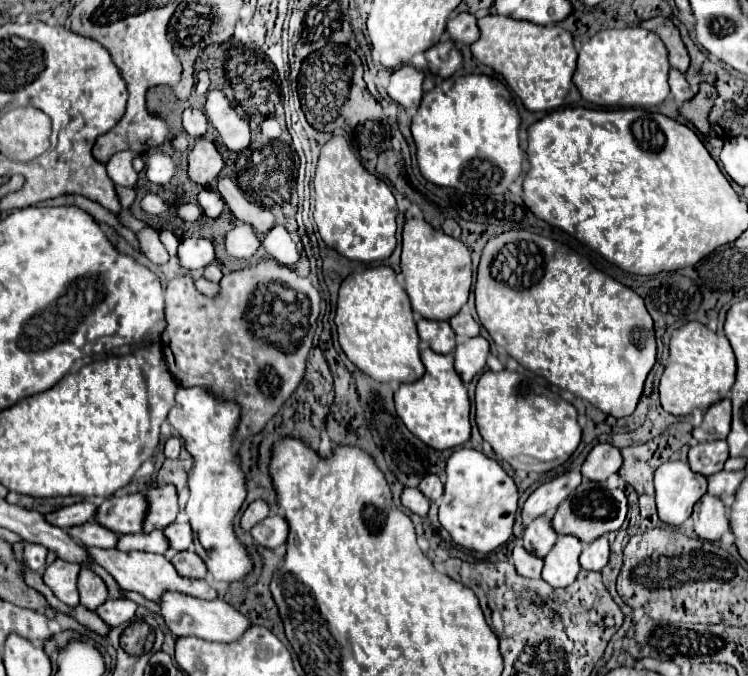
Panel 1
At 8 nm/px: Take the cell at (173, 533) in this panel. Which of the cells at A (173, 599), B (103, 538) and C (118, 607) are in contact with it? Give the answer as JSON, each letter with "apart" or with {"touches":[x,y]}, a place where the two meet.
{"A":"apart","B":"apart","C":"apart"}

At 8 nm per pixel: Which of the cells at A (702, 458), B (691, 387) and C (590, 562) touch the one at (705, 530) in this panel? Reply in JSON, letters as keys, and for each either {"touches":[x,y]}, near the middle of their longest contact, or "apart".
{"A":"apart","B":"apart","C":"apart"}

